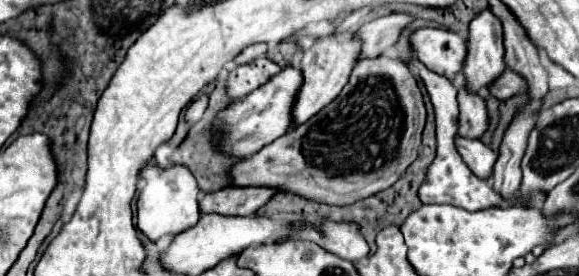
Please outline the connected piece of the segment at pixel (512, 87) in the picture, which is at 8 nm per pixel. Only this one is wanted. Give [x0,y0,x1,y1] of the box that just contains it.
[488,69,526,99]

